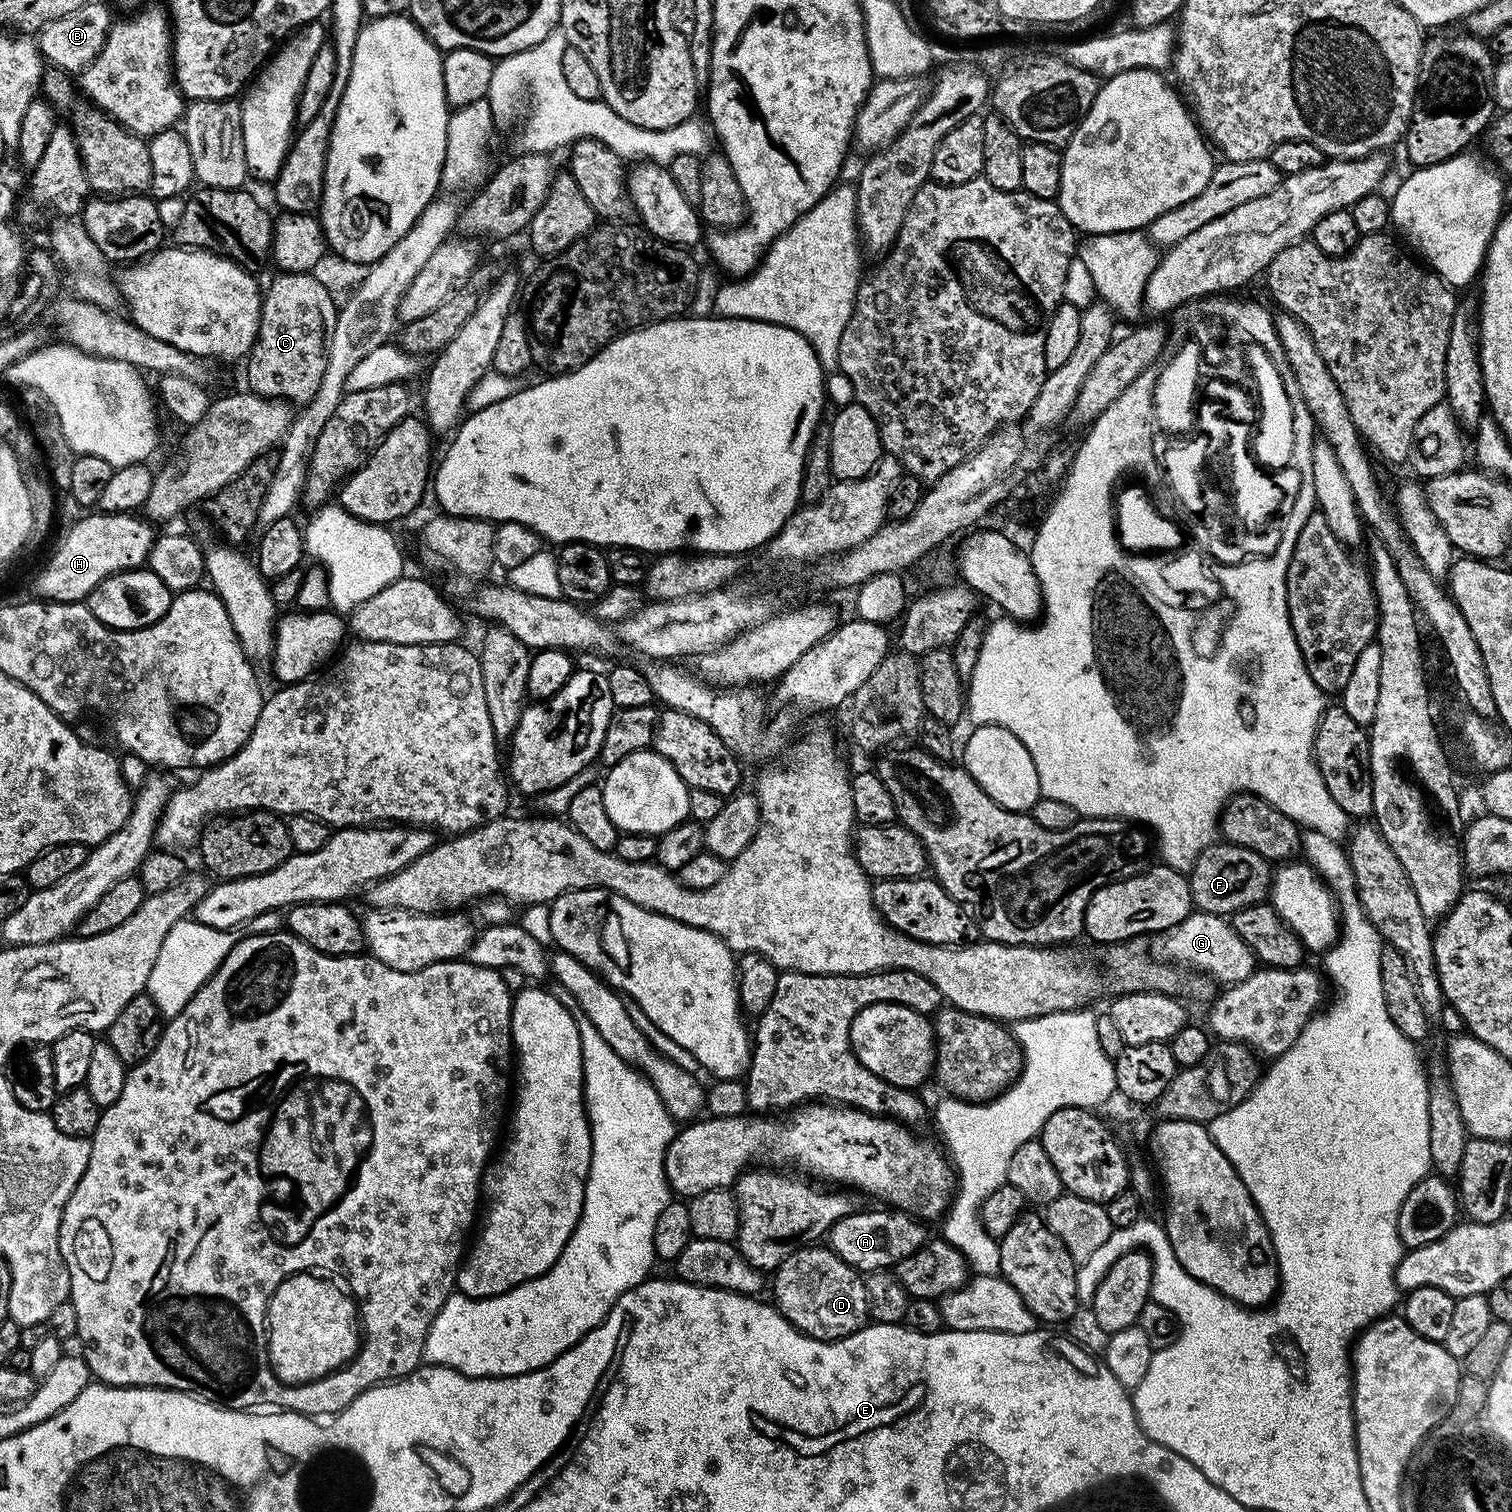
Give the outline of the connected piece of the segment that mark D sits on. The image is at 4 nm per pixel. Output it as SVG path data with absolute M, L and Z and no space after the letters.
M820 1246L796 1248L774 1269L770 1280L771 1299L776 1311L782 1313L804 1336L815 1340L841 1340L869 1323L864 1276L842 1262L831 1248L816 1247Z

